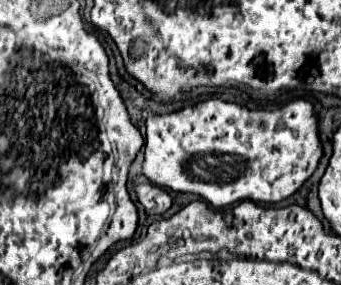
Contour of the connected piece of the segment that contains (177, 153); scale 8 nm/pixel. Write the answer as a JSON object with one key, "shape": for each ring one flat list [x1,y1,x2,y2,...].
{"shape":[[217,96,183,107,171,113,153,113,145,119,145,159,141,173,157,187,169,187,179,193,195,193,215,207,227,207,237,201,279,203,291,197,315,173,323,145,319,137,319,115,307,99,295,99,273,111,251,111,237,103,221,101]]}

